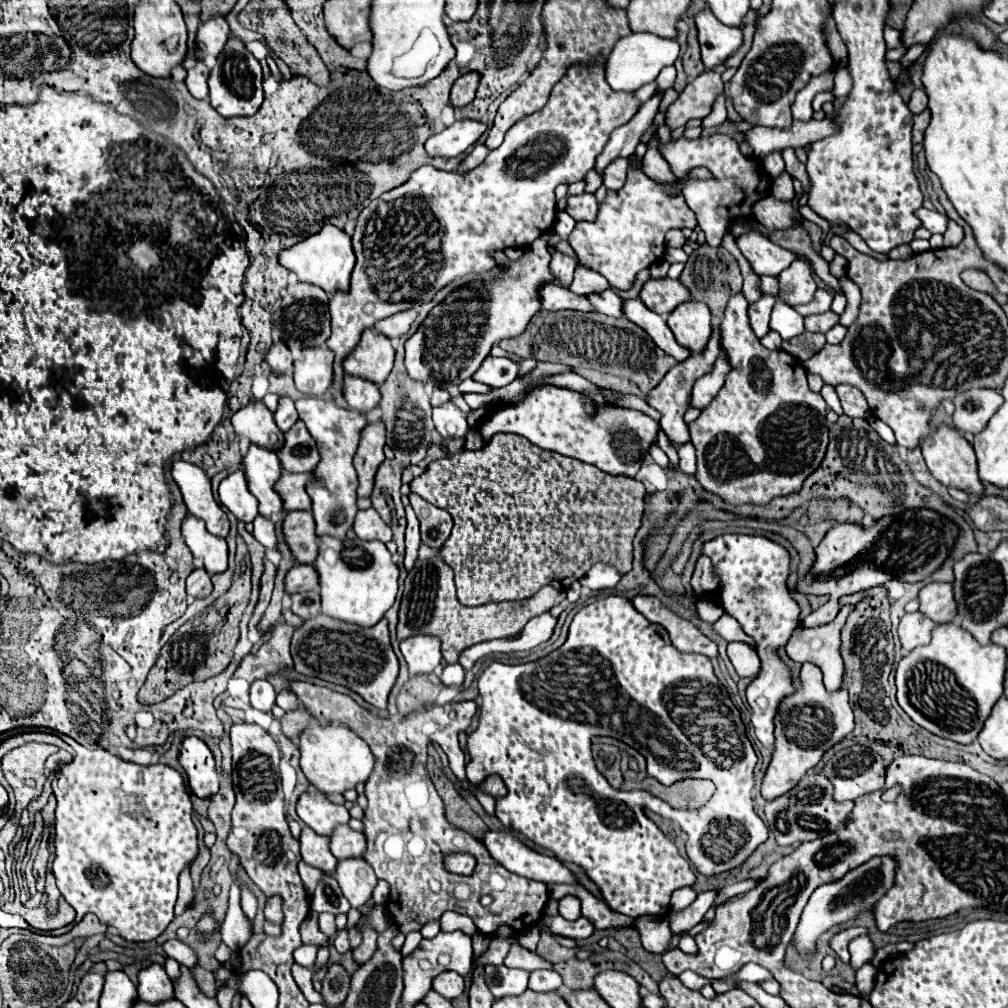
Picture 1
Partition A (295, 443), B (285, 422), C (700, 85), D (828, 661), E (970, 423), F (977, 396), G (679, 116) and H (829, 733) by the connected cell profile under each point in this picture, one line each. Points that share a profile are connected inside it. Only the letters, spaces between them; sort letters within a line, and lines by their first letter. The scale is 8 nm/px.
A
B
C G
D
E F
H

